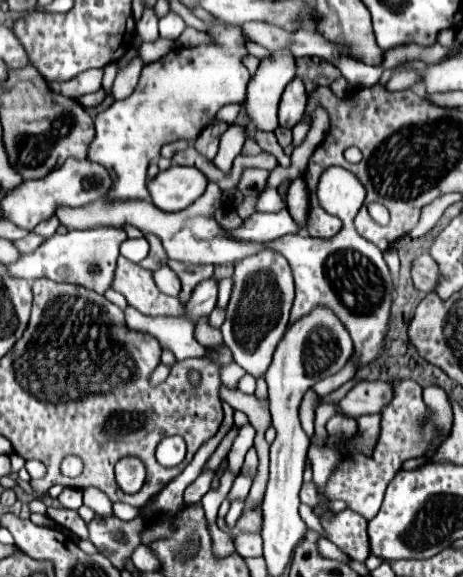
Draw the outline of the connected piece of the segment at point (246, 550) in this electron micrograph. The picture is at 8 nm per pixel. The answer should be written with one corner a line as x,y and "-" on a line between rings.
240,533
240,535
236,535
234,545
242,557
260,557
262,555
262,535
260,533

